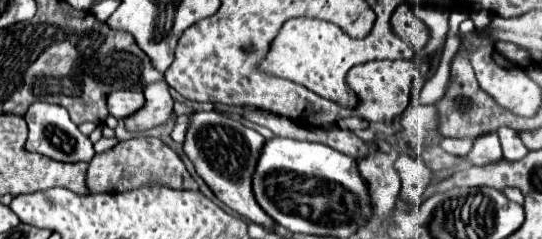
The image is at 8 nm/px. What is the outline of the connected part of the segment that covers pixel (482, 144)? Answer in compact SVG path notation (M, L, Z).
M495 133L479 135L477 139L473 139L473 149L469 151L467 157L473 165L487 165L503 159L499 137Z

